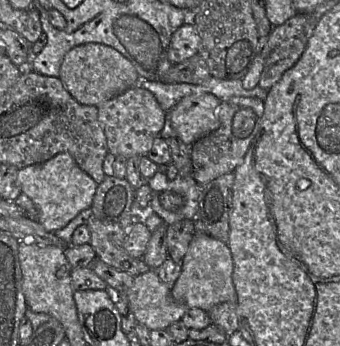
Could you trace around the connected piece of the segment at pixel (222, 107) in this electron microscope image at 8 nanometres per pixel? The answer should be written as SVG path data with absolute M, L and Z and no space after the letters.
M232 97L220 102L217 109L220 126L191 146L193 178L201 186L223 174L234 172L242 164L252 141L259 132L263 113L264 102L258 98Z

